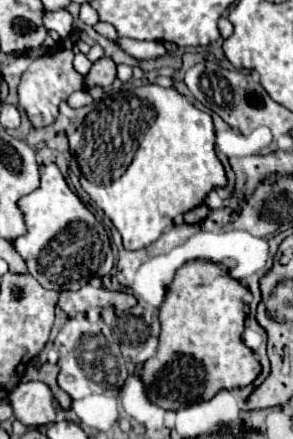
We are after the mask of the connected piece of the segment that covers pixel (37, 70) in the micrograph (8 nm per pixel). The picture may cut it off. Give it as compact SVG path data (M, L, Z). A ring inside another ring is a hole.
M62 49L58 53L40 55L40 57L32 59L28 69L24 71L20 85L18 85L18 97L20 97L18 105L26 111L34 129L42 129L42 127L54 123L58 117L58 105L64 99L68 99L72 93L86 89L86 79L84 79L84 75L80 75L74 69L72 61L74 61L74 51Z

